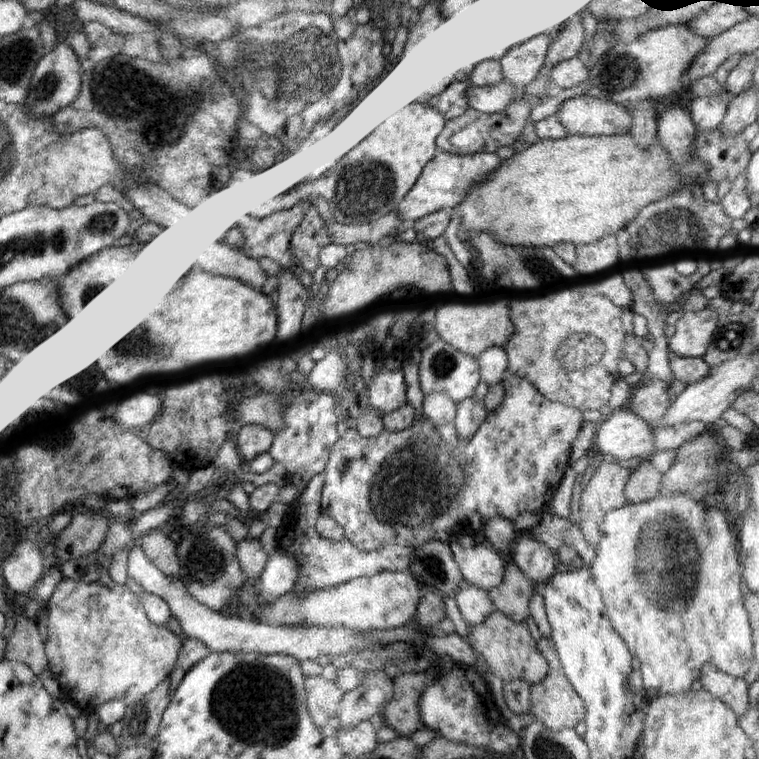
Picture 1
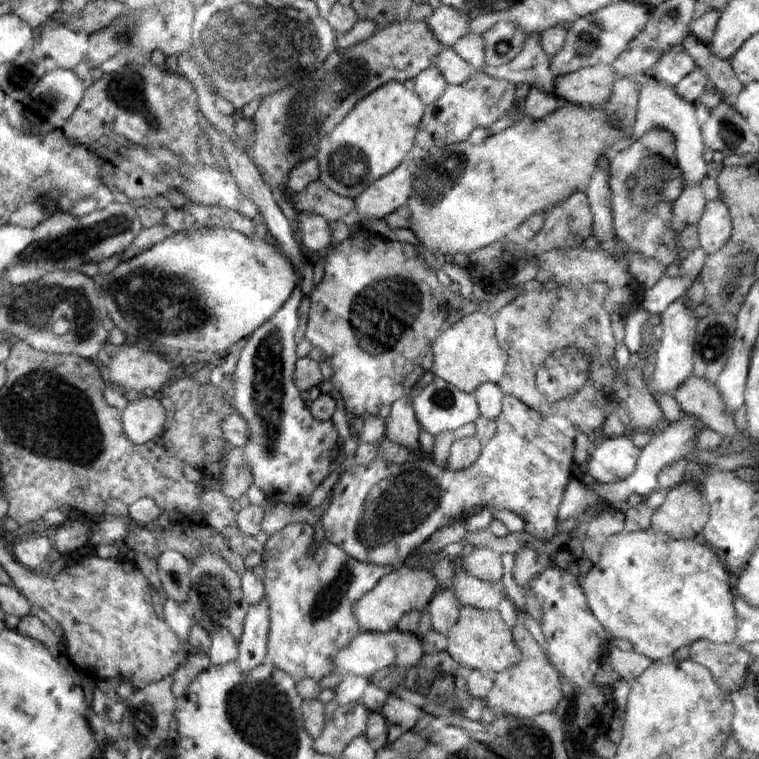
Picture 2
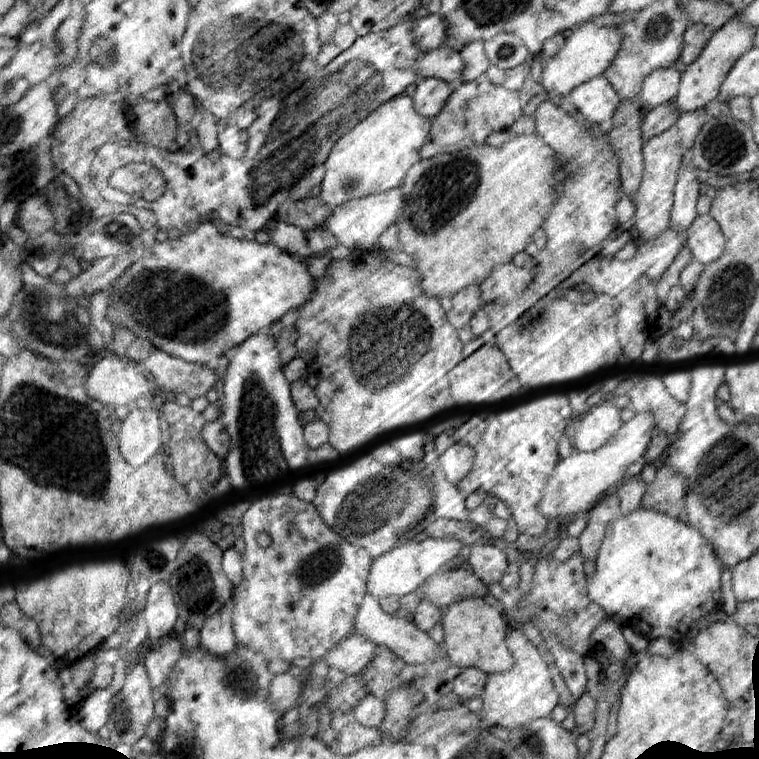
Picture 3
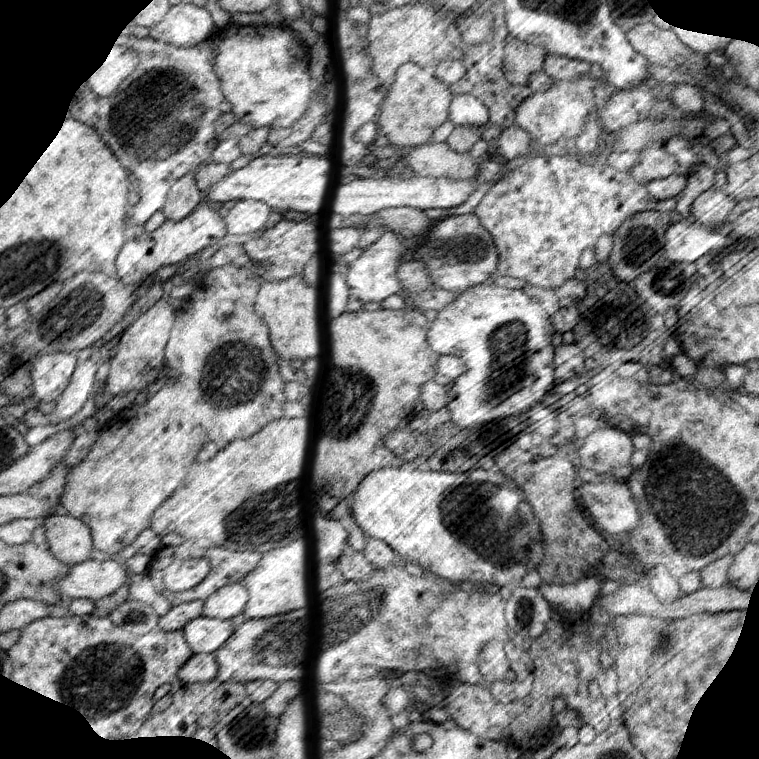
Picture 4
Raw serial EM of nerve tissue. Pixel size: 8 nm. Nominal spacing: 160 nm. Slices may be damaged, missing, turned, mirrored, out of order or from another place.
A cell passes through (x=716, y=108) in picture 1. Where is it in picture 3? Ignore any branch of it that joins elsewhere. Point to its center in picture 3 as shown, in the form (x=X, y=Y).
(x=661, y=87)

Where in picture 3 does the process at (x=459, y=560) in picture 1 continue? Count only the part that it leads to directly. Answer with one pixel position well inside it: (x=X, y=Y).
(x=490, y=564)

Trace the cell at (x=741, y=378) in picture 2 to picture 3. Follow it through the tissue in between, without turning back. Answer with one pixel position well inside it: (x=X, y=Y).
(x=729, y=471)

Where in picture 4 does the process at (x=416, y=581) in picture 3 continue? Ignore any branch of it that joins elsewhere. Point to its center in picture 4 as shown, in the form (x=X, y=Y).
(x=303, y=183)

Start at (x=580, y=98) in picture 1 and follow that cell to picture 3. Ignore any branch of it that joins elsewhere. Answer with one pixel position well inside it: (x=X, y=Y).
(x=598, y=101)

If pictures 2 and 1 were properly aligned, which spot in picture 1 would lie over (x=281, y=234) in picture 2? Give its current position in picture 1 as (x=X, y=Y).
(x=281, y=267)

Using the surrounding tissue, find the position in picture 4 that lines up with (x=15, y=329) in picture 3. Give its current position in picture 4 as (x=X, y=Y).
(x=654, y=599)

